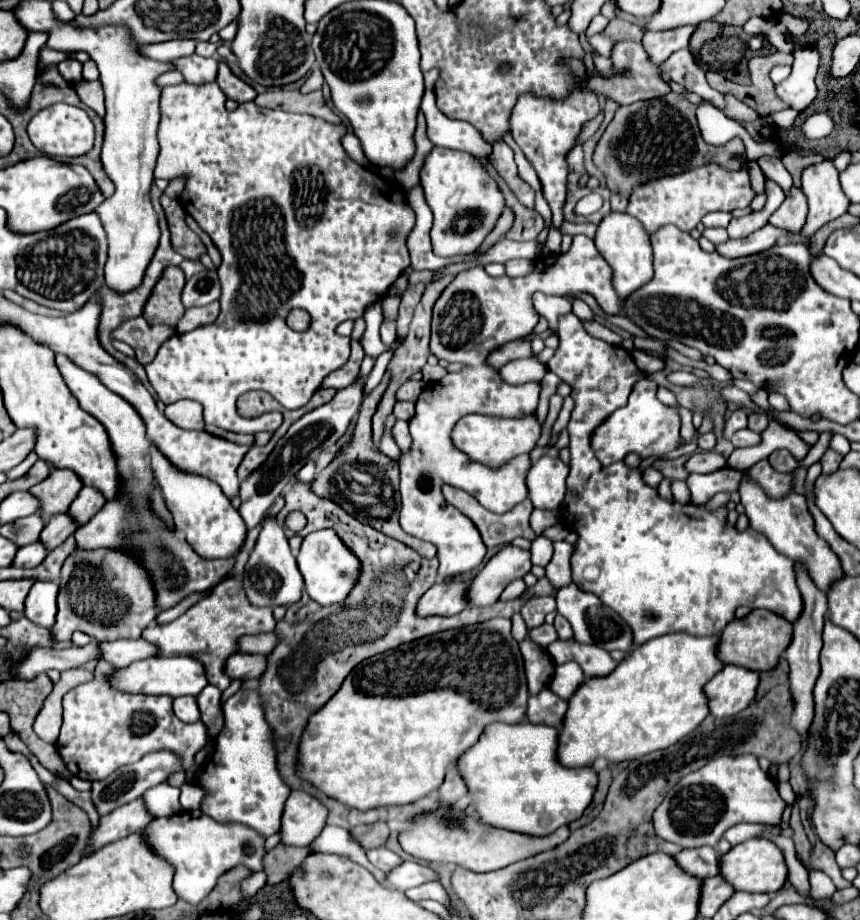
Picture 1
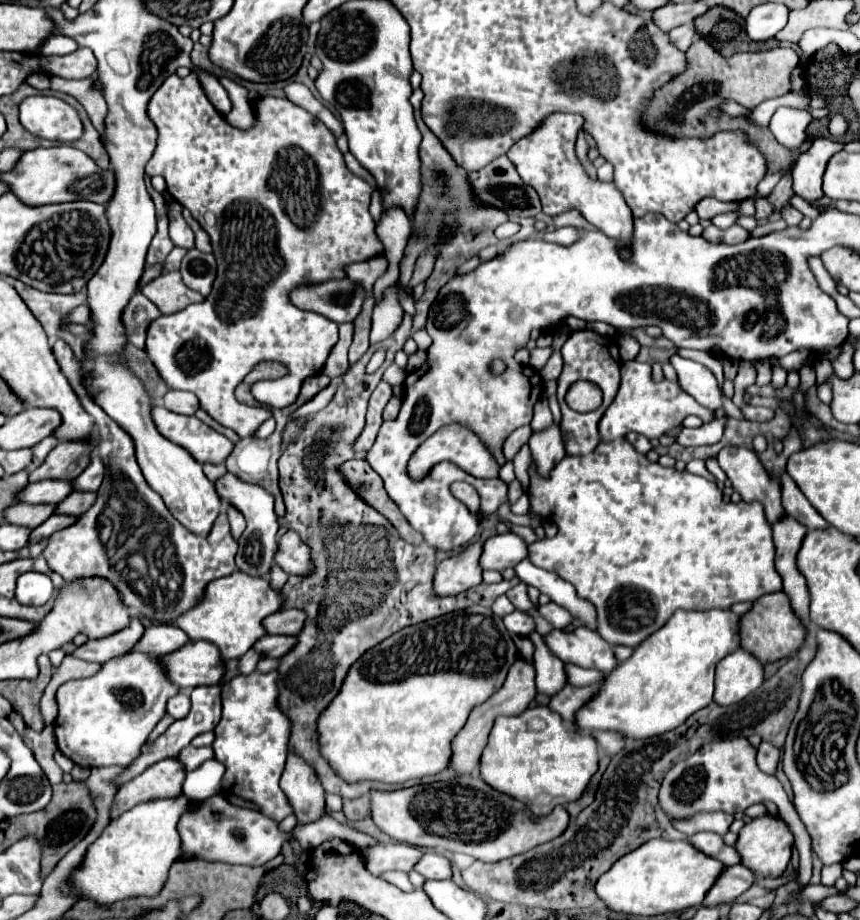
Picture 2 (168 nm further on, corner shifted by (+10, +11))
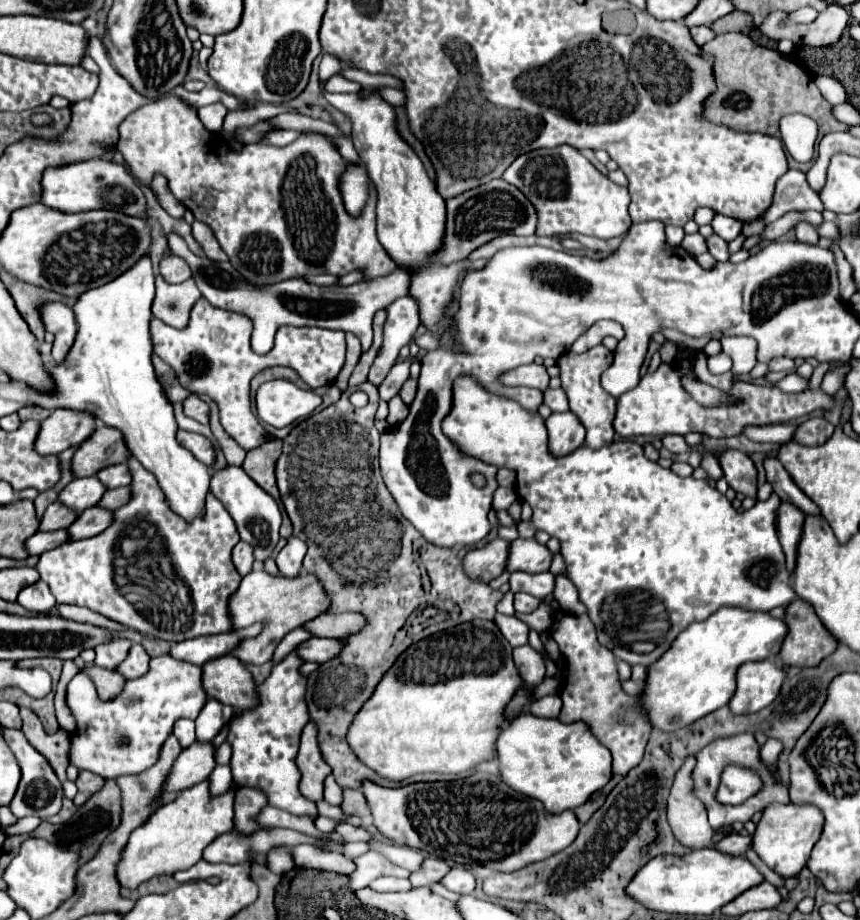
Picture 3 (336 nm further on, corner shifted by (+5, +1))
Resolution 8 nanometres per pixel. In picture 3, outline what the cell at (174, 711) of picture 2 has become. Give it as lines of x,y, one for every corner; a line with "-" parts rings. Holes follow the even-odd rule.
178,719
174,723
174,735
178,737
180,745
188,747
194,743
194,721
192,719

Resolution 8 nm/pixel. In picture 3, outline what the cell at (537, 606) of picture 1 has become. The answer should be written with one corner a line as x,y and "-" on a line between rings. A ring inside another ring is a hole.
518,593
514,595
514,609
518,613
532,613
536,607
538,607
538,599
534,599
532,595
526,595
526,593

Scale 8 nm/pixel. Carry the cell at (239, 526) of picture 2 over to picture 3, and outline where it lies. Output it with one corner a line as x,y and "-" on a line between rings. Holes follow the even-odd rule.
240,541
240,543
234,547
234,551
232,551
232,561
234,561
234,565
236,565
236,569
238,569
240,575
250,573
250,571
252,571
252,563
254,563
250,545
246,545
244,541

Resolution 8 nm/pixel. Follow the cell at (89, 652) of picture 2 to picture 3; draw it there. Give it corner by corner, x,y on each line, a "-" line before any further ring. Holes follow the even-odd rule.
132,645
130,651
128,651
128,657
120,665
116,665
116,671
120,675
124,675
126,679
136,679
142,673
146,673
148,661
150,661
150,657
144,651
144,647
142,645

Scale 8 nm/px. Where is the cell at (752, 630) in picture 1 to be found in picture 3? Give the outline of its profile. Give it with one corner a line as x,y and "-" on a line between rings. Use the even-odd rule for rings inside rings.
794,599
790,605
786,605
784,611
784,623
788,627
788,633
782,641
780,647
780,661
782,665
796,665
796,667
814,667
818,665
824,657
828,657
830,653
834,653
834,649
838,647
836,639
828,633
828,629
820,623
820,619
816,617
814,609
810,603
802,601
802,599

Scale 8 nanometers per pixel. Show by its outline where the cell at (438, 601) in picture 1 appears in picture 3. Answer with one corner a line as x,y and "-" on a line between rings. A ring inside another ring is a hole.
494,539
486,543
484,547
476,547
466,553
462,559
462,569
466,577
480,583
490,583
496,579
506,565
506,553
508,553
508,541

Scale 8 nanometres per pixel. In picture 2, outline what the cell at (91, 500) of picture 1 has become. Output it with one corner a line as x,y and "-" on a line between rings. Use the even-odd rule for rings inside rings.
93,455
89,467
75,479
75,491
97,491
105,475
105,465
99,455

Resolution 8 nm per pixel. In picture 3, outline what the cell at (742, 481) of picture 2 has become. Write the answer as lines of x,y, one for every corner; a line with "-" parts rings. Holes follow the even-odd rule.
728,449
728,451
718,453
718,461
720,461
720,465
724,469
724,477
732,489
736,493
742,493
744,497
756,499
758,471
756,471
752,459
742,451

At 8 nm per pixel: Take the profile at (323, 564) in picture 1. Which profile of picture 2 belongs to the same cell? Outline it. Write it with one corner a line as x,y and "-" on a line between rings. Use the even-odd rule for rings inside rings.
287,531
279,539
279,551
275,555
275,563
291,575
307,575
313,571
313,563
309,557
309,547
299,539
295,531

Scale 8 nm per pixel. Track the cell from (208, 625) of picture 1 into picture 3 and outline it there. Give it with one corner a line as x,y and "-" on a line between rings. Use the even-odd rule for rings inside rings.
254,569
248,575
244,575
238,591
230,595
228,609
230,609
232,631
250,627
254,623
264,625
256,637
246,637
240,641
238,647
232,649
232,655
238,657
242,663
262,665
270,661
276,645
282,641
282,637
288,631
300,627
302,623
310,621
314,615
320,615
328,609
328,597
314,575
300,575
288,579
288,577
272,577
262,569

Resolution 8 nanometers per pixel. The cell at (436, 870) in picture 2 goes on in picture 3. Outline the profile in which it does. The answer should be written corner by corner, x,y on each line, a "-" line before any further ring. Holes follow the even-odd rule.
452,867
440,881
446,889
454,891
454,893
472,893
476,883
474,883
474,875
464,869
464,867

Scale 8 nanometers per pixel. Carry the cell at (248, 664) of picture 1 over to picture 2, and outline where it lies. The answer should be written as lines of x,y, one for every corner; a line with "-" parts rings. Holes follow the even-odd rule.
265,635
261,641
257,641
253,649
265,657
281,657
281,655
287,655
295,645
297,645
295,635
291,637
289,635

